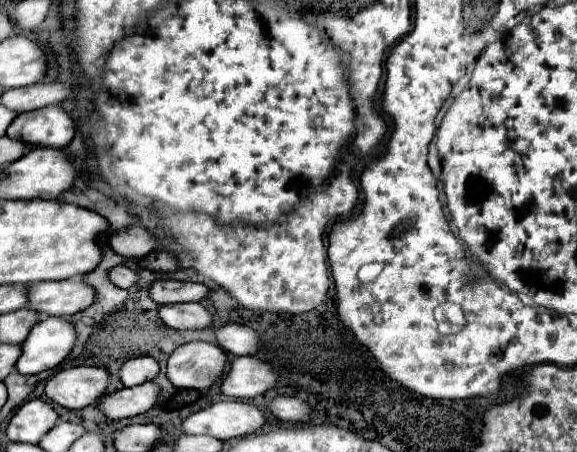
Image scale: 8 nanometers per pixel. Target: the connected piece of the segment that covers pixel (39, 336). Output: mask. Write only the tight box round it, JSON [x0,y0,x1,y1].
[16,318,76,374]

